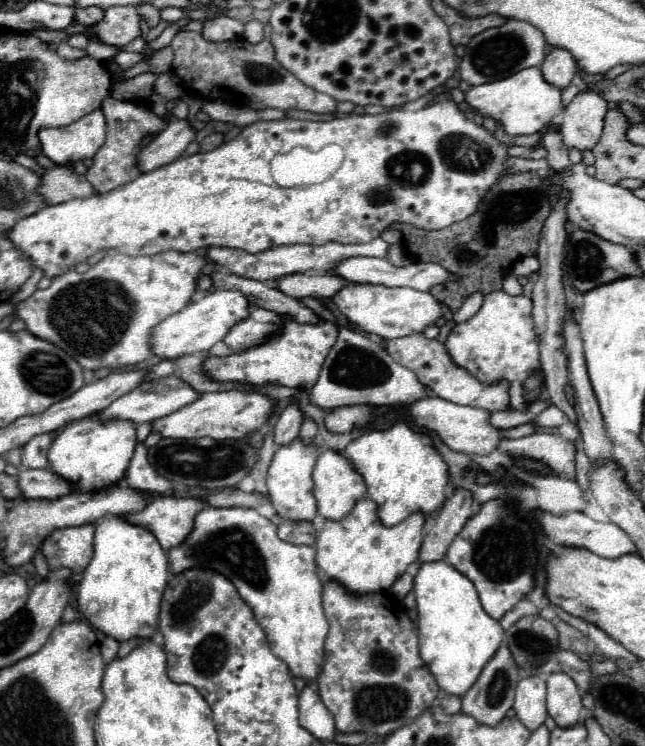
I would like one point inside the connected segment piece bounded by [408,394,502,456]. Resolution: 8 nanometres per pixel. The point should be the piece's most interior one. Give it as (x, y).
(466, 429)

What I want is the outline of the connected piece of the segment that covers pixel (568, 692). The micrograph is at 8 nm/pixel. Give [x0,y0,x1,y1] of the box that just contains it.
[548,672,582,726]

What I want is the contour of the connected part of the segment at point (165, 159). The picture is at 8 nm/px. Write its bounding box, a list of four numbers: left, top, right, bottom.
[138,118,196,172]

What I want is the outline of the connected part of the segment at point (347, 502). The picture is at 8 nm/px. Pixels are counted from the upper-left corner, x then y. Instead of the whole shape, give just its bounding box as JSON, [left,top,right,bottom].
[314,450,366,520]

